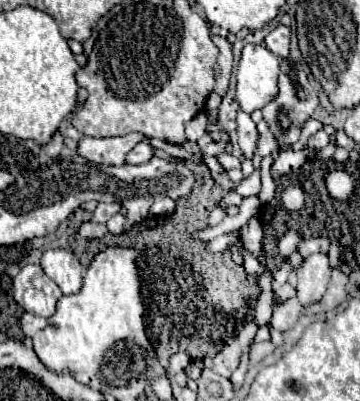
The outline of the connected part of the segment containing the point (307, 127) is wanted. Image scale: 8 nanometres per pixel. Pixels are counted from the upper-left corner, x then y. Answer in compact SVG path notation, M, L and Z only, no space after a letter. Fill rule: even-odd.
M309 119L302 126L302 134L300 140L298 140L294 145L290 145L290 149L303 149L307 146L307 142L310 136L315 134L318 130L323 127L323 124L317 120Z

